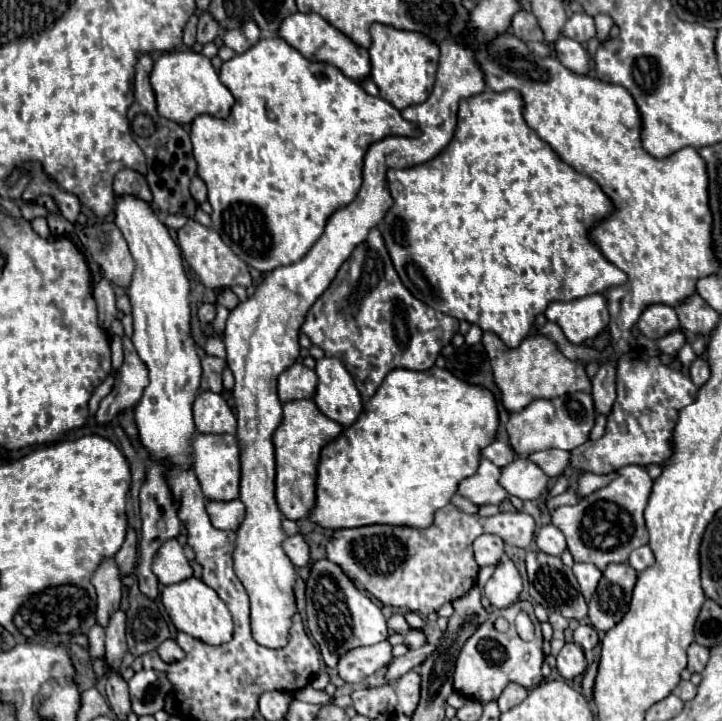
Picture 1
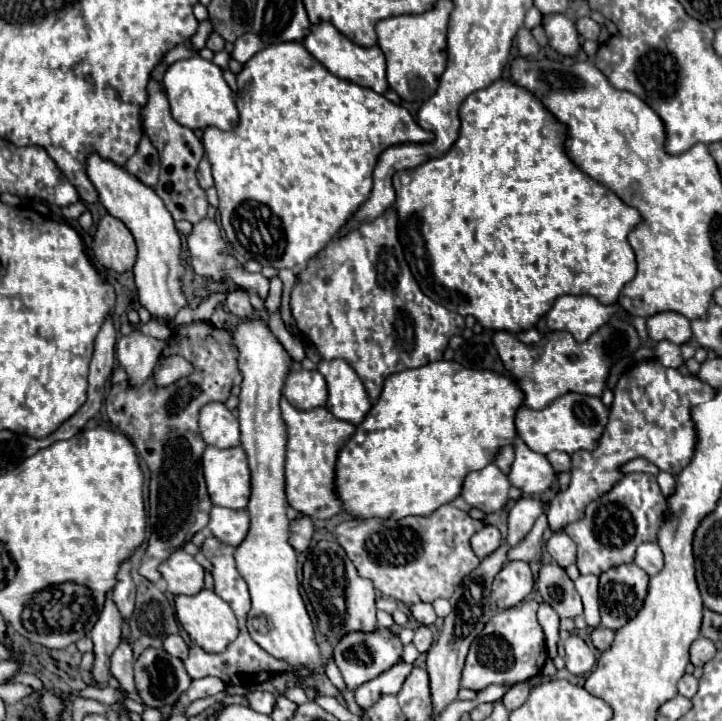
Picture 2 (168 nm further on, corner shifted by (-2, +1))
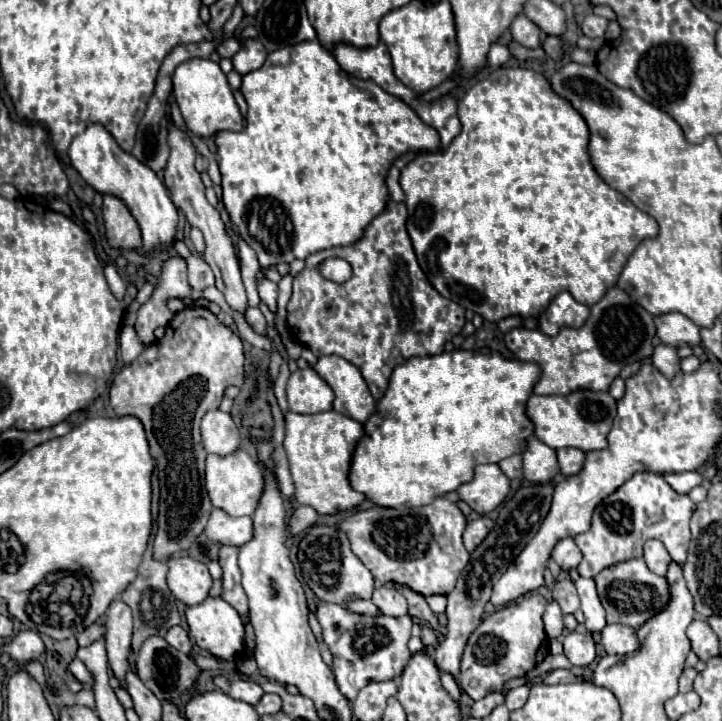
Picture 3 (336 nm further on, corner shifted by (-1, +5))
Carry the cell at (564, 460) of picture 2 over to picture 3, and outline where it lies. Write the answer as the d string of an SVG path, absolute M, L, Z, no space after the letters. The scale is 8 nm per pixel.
M561 448L557 450L559 456L559 466L561 466L561 474L563 476L573 476L579 474L585 462L585 452L577 450L577 448Z

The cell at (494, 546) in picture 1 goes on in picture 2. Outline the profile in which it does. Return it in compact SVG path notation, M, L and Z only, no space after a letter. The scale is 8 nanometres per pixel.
M484 526L480 532L476 532L476 534L472 536L470 544L472 544L474 554L482 560L482 558L490 556L494 550L500 548L502 536L500 536L500 532L498 532L496 526Z

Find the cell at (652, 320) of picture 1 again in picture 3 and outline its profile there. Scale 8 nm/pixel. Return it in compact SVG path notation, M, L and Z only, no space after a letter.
M679 312L657 316L655 324L657 324L659 340L667 346L673 346L673 348L691 346L693 348L693 346L701 344L699 326Z

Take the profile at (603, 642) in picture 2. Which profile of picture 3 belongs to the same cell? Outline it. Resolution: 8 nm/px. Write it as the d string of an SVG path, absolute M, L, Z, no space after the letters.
M611 624L605 626L601 632L601 644L607 650L607 654L631 654L639 648L637 632L631 626L625 624Z

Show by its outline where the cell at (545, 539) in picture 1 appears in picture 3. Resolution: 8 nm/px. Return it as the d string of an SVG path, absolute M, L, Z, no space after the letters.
M573 538L559 540L559 544L553 550L553 560L561 566L561 570L567 570L567 572L573 570L573 568L577 568L579 562L581 562L581 558L583 558L583 554L577 548L577 544L575 544Z

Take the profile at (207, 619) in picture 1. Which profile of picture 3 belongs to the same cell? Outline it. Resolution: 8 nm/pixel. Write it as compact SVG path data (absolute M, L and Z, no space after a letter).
M209 596L205 602L201 602L197 606L189 606L185 610L185 616L187 616L189 632L201 650L205 650L221 660L237 660L243 656L243 652L245 652L245 642L243 642L245 628L243 628L241 616L237 614L237 610L229 602L225 602L223 598Z

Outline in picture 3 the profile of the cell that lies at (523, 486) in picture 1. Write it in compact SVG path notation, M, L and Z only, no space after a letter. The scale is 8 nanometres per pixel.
M531 436L527 440L527 450L523 452L523 474L529 482L543 484L551 482L559 472L557 452L543 444L539 438Z

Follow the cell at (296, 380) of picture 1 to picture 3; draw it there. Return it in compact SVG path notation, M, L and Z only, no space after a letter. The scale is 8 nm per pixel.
M297 370L287 382L287 402L289 410L297 414L317 414L331 410L333 390L329 384L313 370Z

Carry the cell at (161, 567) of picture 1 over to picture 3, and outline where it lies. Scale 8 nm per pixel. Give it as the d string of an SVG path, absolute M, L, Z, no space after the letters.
M173 556L169 558L167 584L175 598L181 600L185 606L197 606L209 596L213 578L205 564L199 564L189 556Z

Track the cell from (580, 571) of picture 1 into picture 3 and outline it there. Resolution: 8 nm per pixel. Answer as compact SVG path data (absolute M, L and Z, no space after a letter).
M579 578L575 582L579 598L581 598L581 610L585 614L585 628L589 632L601 632L605 628L605 608L597 596L593 578Z

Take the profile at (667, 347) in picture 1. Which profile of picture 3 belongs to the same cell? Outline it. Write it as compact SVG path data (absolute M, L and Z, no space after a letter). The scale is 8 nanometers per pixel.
M665 344L657 346L651 360L653 360L653 366L659 372L663 372L663 376L667 378L673 378L679 372L679 356L677 356L677 350L671 346L665 346Z

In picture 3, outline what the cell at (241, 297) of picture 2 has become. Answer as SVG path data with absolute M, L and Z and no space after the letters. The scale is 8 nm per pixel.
M247 308L247 316L245 316L247 324L261 336L267 334L267 320L263 316L263 312L259 308Z

